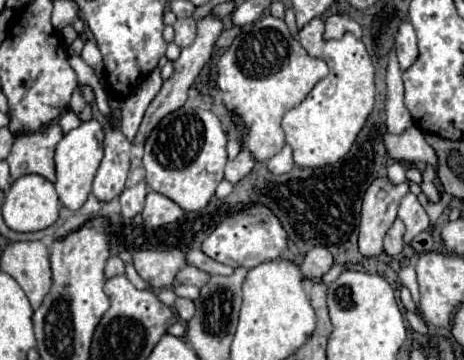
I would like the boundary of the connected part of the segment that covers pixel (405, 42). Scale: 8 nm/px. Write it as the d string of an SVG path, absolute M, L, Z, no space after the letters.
M408 21L400 25L400 31L396 35L396 57L398 57L398 65L402 71L408 69L408 65L412 65L418 57L416 33Z

